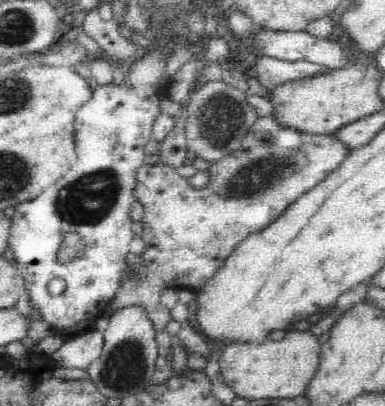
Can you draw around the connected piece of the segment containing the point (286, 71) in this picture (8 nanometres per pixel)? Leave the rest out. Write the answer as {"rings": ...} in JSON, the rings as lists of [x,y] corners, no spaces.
{"rings":[[[261,55],[253,66],[252,74],[259,83],[268,91],[273,87],[279,87],[285,81],[305,79],[315,74],[326,72],[328,67],[317,65],[309,61],[283,61],[269,56]]]}

